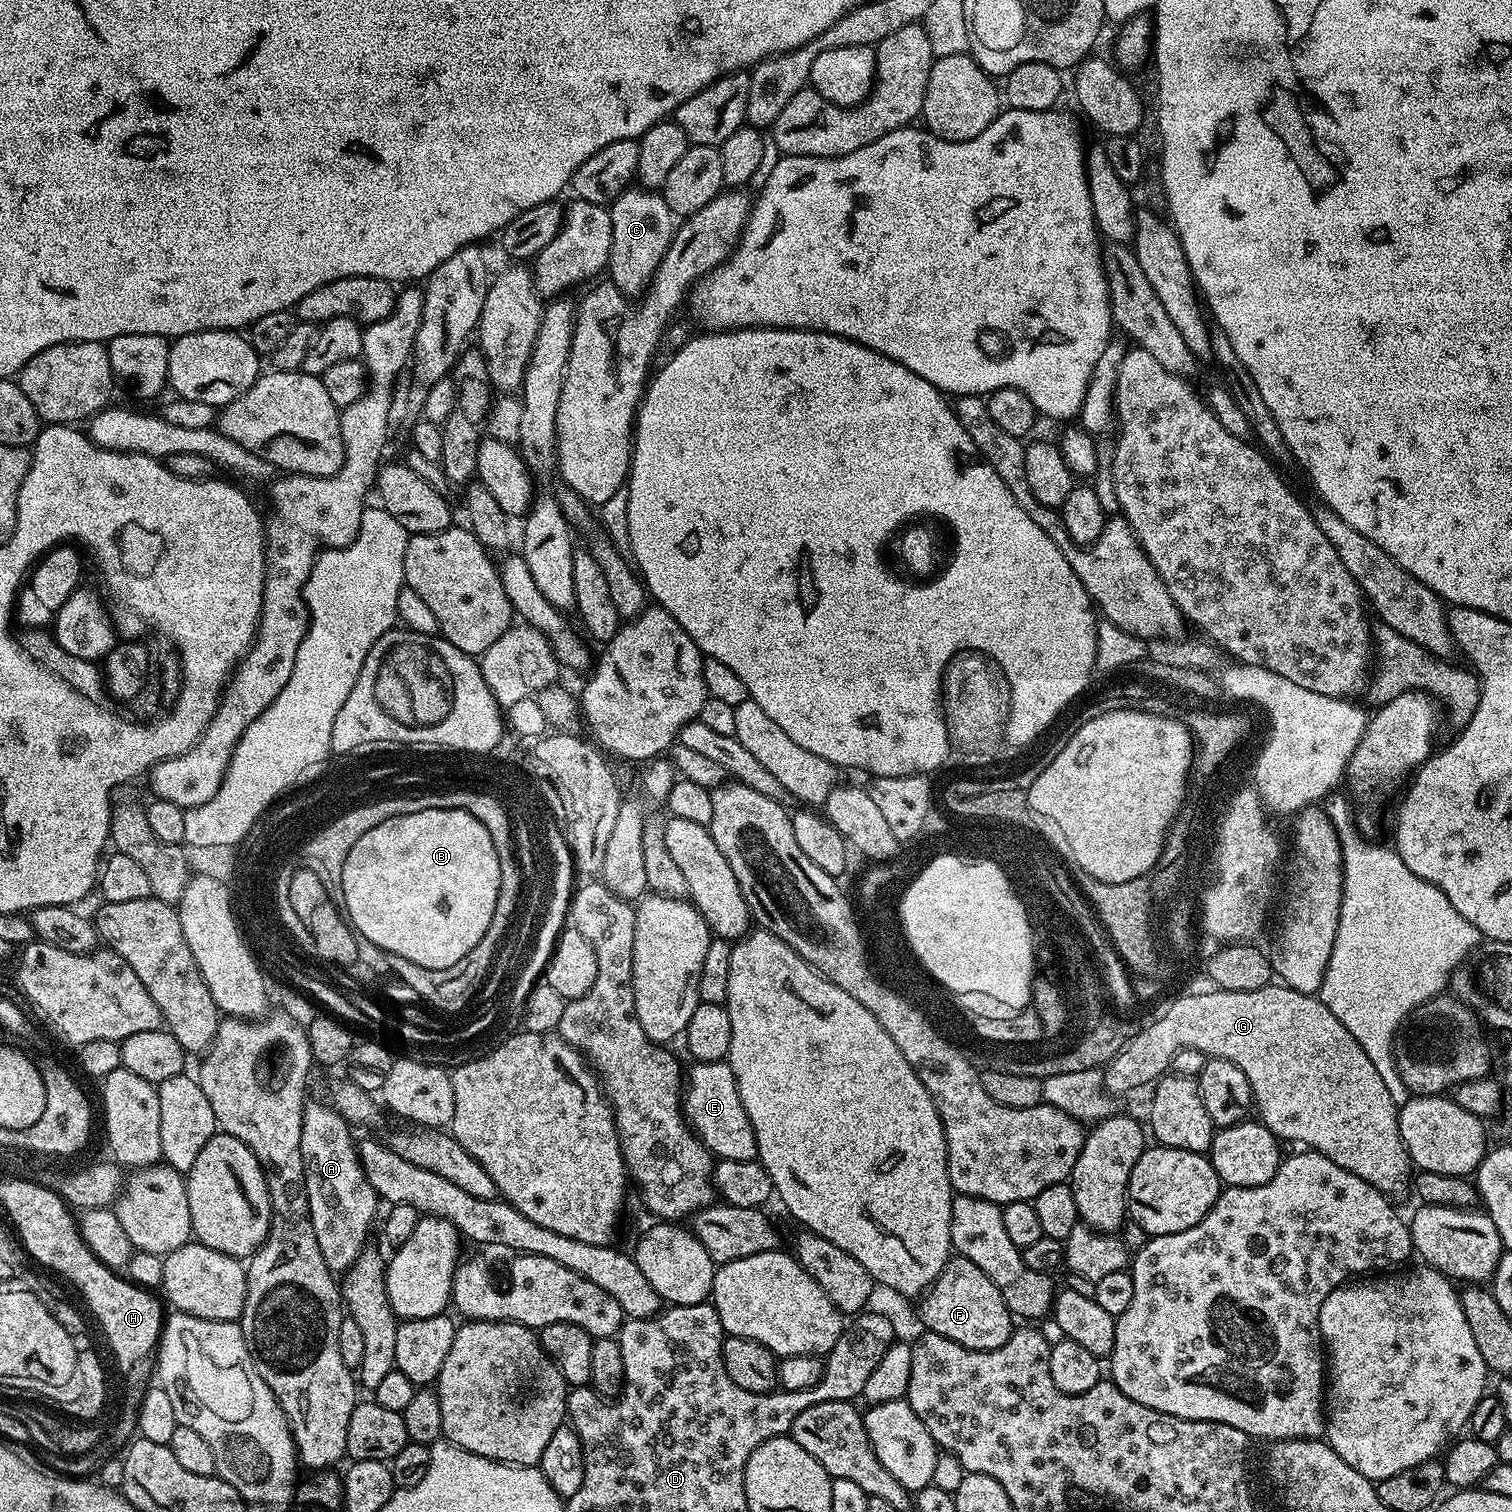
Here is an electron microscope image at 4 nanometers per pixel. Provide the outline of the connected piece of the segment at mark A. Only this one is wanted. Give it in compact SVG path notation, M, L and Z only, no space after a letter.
M309 1099L304 1105L304 1117L302 1118L302 1158L304 1159L304 1173L306 1174L306 1198L310 1202L310 1222L314 1222L314 1238L318 1238L318 1250L322 1250L322 1258L326 1258L326 1266L334 1274L343 1274L351 1268L352 1264L365 1251L368 1240L368 1231L372 1228L372 1223L377 1223L378 1212L376 1216L376 1204L378 1205L378 1197L376 1191L370 1186L370 1182L364 1173L364 1167L360 1161L357 1141L352 1141L353 1129L347 1120L342 1118L342 1114L332 1107L331 1103L324 1102L319 1104L318 1101Z

